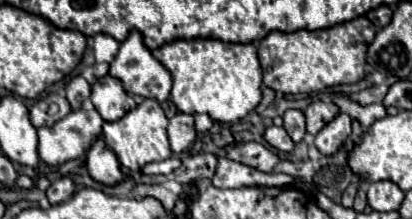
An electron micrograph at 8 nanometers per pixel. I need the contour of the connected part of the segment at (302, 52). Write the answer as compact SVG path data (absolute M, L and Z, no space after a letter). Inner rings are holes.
M357 17L327 29L301 29L293 33L271 31L257 45L263 69L263 83L279 93L311 93L331 85L357 83L365 75L365 53L375 37L375 25L367 17Z

